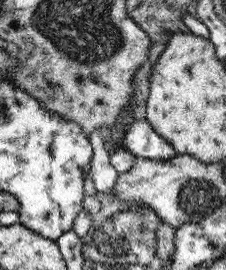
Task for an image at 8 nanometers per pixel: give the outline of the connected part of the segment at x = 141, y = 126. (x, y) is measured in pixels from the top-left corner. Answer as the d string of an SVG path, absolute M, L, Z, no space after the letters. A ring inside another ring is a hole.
M142 115L135 117L125 133L123 147L135 158L167 161L176 156L173 148L153 132Z

